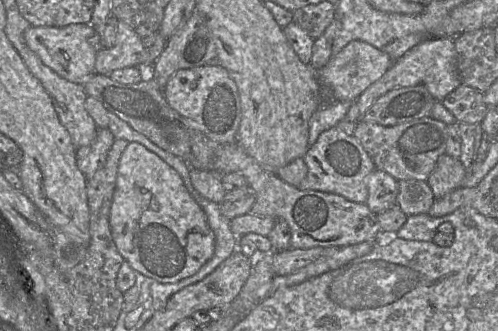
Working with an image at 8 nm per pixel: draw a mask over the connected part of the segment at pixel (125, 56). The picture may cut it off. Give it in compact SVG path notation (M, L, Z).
M119 20L114 47L100 48L96 55L96 74L108 75L117 69L134 67L145 62L142 38L126 22Z

